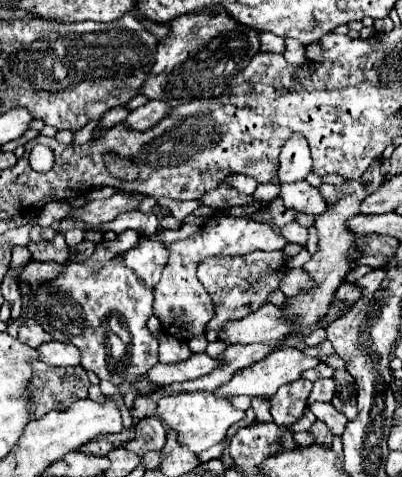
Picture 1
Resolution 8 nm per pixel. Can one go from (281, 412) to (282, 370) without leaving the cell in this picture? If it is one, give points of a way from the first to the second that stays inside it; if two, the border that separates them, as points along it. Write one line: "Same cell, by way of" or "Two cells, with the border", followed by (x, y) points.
Two cells, with the border (269, 399), (276, 394), (276, 391), (278, 391), (278, 389), (282, 385), (293, 383), (294, 381), (301, 379), (302, 377)

